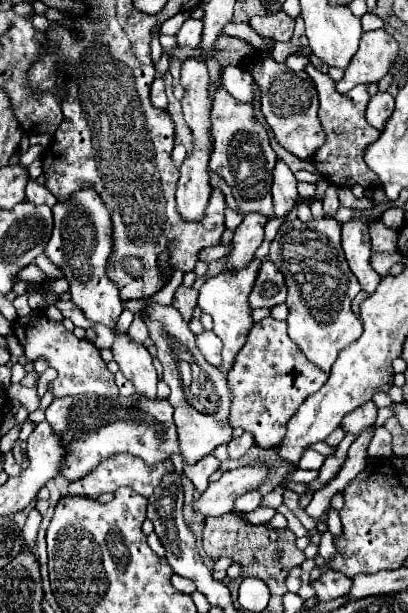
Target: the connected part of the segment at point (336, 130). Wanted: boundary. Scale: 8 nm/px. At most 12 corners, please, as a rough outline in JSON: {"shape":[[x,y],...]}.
{"shape":[[305,67],[319,93],[325,145],[313,163],[337,187],[379,189],[363,161],[379,131],[365,119],[367,85],[341,95]]}

